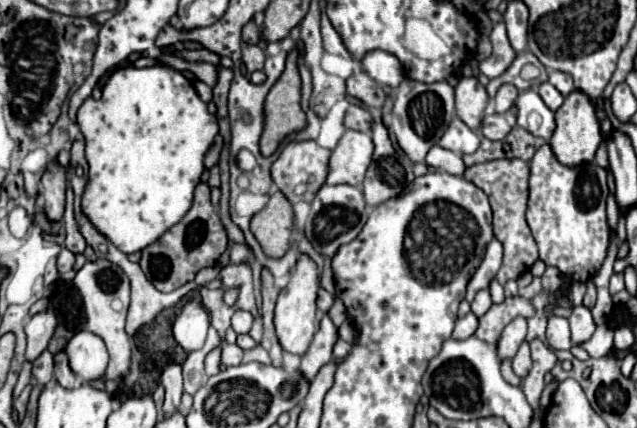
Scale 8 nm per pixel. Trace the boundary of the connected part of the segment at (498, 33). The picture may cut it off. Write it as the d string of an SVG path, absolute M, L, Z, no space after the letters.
M504 21L494 23L492 33L490 33L490 41L492 41L492 47L494 47L492 57L488 59L488 63L480 63L480 71L488 79L494 79L494 77L502 75L510 67L510 63L516 59L516 51L510 47Z

